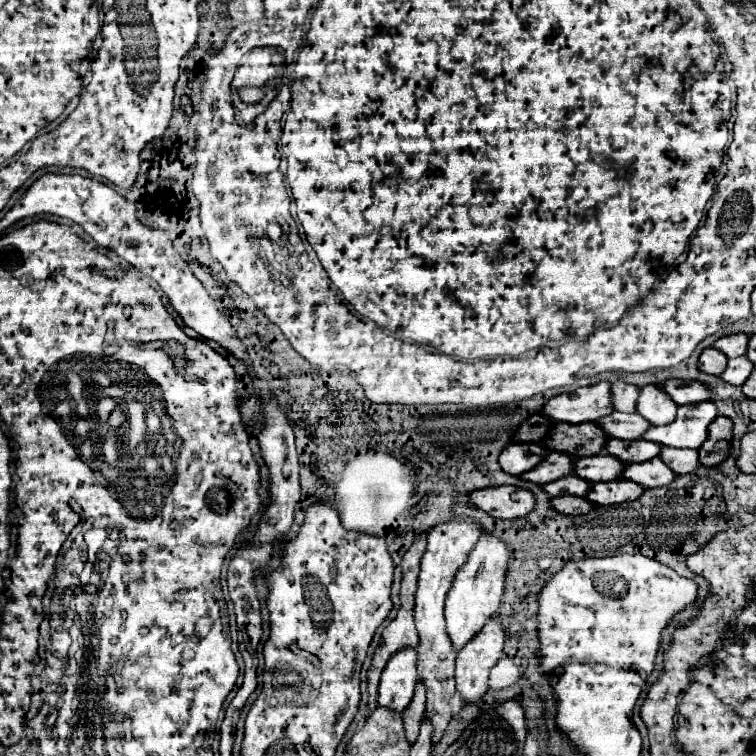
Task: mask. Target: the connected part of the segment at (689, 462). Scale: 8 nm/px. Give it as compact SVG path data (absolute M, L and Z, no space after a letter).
M662 447L658 455L676 475L686 475L692 473L700 463L698 463L698 451L676 451L672 447Z

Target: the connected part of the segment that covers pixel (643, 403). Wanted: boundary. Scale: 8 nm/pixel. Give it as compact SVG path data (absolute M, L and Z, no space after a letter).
M646 385L640 389L638 401L636 401L636 411L648 419L652 425L668 425L676 419L676 409L678 405L656 385Z

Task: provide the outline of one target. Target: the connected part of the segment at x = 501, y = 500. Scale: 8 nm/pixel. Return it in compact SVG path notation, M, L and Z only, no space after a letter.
M510 485L476 489L470 493L468 503L498 519L524 517L534 509L532 493L518 487L510 487Z

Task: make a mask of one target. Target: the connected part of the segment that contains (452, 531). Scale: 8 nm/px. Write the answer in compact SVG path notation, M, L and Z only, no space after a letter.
M456 519L456 521L442 523L428 533L428 547L422 557L414 619L416 619L416 629L420 635L420 643L416 647L416 651L418 651L418 679L426 687L426 719L432 723L432 749L442 739L442 735L452 719L450 697L454 695L456 651L452 649L452 643L446 635L444 601L452 587L452 579L456 577L456 571L464 565L464 559L468 559L468 551L472 551L472 545L476 545L478 537L480 537L480 527L474 519Z

